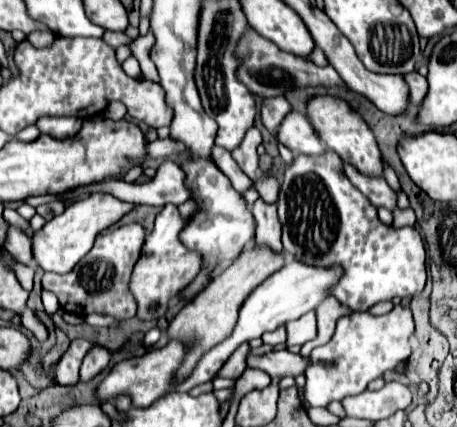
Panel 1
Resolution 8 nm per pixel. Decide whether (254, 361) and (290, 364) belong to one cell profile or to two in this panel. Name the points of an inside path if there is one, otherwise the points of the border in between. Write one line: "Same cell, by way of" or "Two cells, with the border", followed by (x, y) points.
Same cell, by way of (272, 364)

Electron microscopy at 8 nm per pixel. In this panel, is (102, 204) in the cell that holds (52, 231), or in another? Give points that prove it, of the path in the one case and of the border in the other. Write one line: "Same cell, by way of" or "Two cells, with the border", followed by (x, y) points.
Same cell, by way of (84, 217)

